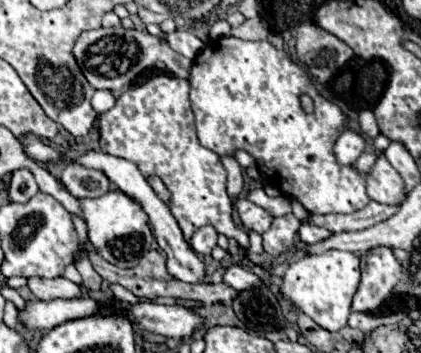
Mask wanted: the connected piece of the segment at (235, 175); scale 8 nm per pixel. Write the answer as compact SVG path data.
M220 156L220 162L224 164L224 168L228 172L228 196L236 198L242 192L242 186L244 186L242 168L232 156Z

